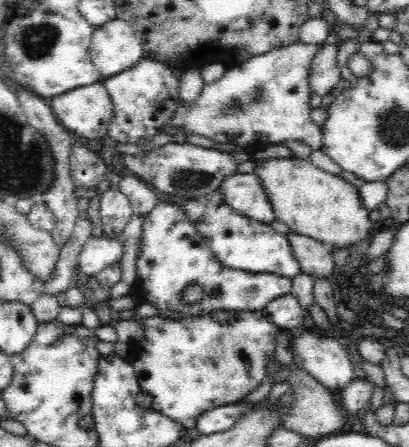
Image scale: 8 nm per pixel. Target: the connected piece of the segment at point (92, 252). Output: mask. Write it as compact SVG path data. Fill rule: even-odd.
M102 236L90 238L78 258L78 270L84 277L97 276L101 271L119 262L124 244L118 239Z

